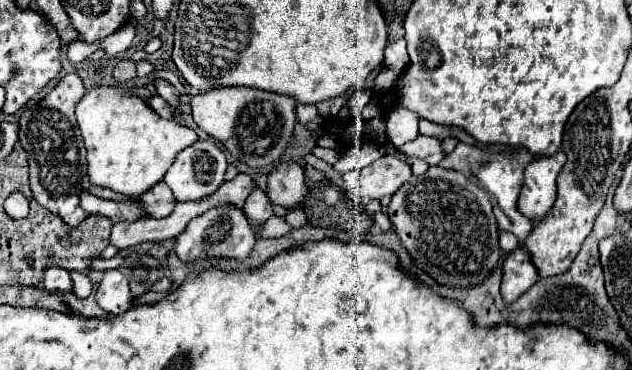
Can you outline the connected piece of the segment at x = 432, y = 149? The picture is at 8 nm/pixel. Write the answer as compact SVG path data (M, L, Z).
M416 137L414 141L408 141L404 145L398 147L398 153L406 155L406 157L418 157L424 159L428 165L438 165L446 155L440 147L440 141L434 137Z

